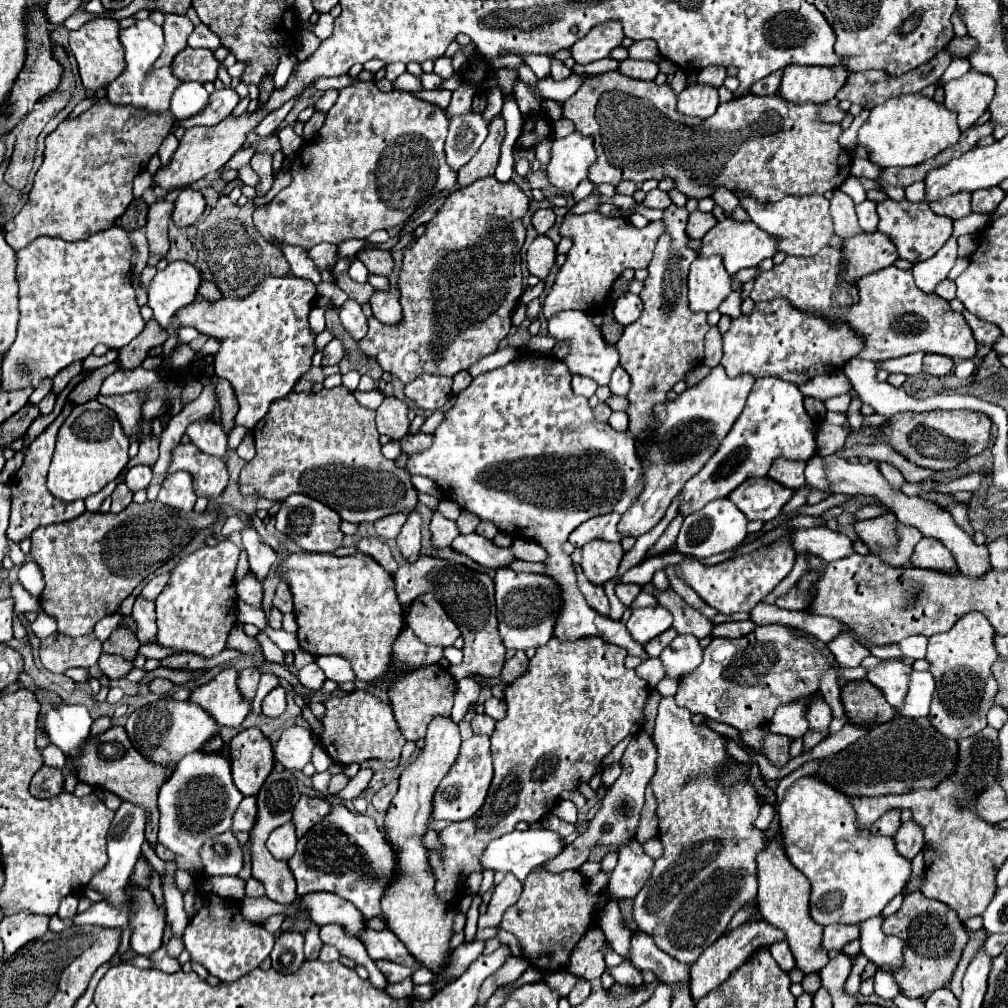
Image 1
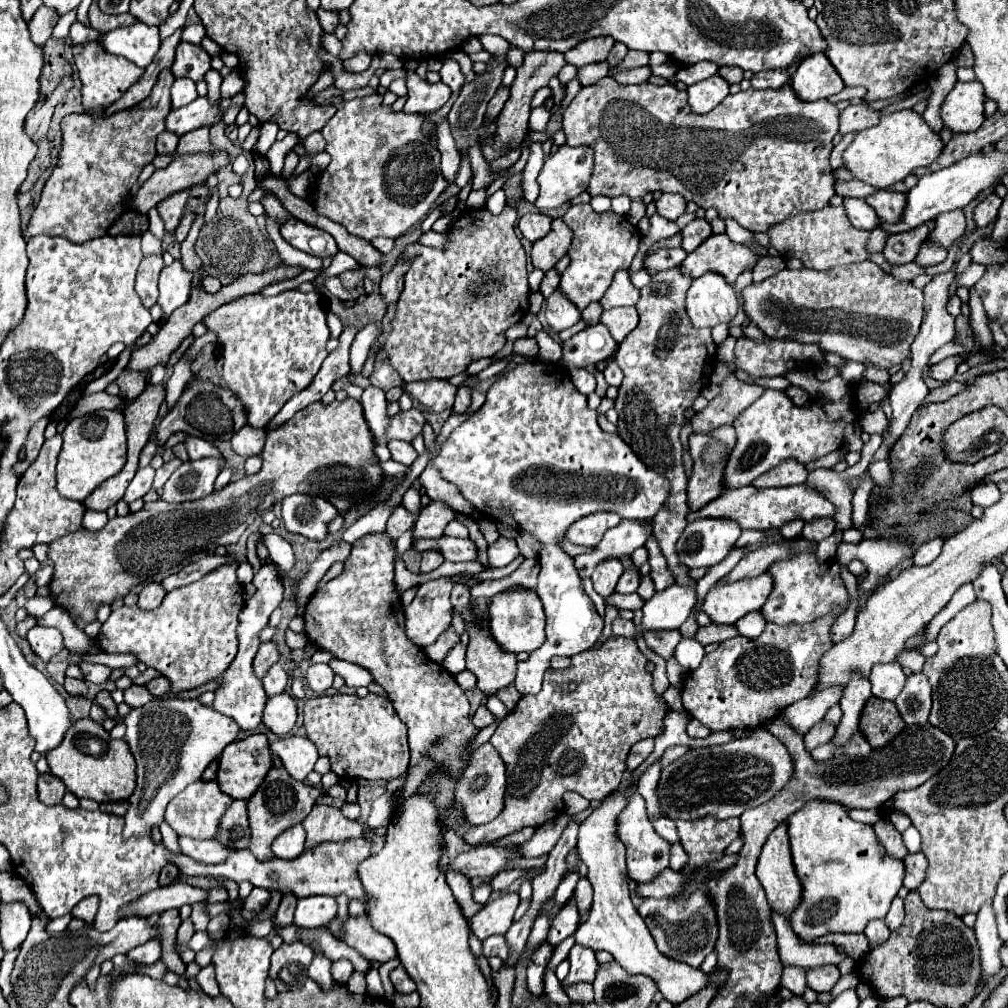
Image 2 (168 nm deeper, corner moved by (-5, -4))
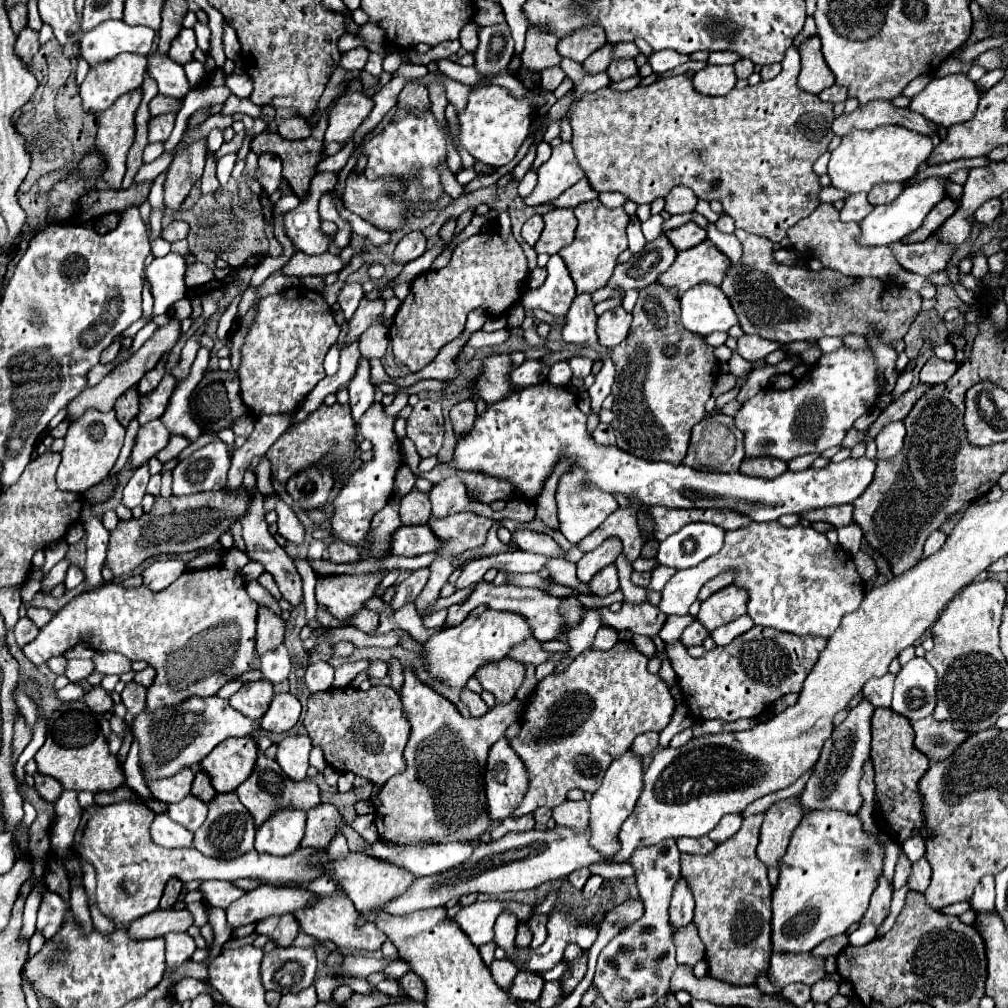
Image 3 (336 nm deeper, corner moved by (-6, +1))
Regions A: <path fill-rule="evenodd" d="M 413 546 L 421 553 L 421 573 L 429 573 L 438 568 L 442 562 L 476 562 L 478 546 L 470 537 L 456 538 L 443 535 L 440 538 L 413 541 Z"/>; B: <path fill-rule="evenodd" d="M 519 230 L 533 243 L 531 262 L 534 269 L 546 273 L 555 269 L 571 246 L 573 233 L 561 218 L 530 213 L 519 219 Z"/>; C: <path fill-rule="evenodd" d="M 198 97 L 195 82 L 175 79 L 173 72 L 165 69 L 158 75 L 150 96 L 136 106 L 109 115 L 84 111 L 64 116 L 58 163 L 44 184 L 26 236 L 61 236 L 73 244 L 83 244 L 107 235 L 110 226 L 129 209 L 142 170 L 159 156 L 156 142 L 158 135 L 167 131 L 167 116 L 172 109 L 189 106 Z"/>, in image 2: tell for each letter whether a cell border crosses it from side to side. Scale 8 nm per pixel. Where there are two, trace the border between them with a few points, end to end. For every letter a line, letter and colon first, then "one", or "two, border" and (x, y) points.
A: two, border (421, 553), (426, 549), (433, 548), (437, 549), (445, 559)
B: two, border (553, 219), (550, 231), (532, 242)
C: two, border (174, 78), (170, 86), (170, 104), (173, 108)

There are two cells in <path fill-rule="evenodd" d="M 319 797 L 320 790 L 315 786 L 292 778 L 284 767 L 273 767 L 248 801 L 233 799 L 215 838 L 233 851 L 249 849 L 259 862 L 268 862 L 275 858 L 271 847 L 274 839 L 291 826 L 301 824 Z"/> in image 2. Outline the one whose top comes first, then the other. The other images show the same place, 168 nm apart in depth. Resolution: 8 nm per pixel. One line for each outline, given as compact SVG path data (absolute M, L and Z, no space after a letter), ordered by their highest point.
M272 768L258 791L248 799L248 814L251 828L251 837L248 849L259 862L273 860L272 842L274 839L296 824L301 824L308 816L314 803L320 797L320 790L305 781L299 781L284 768Z
M233 799L230 809L221 821L221 829L215 838L225 846L235 850L248 849L251 828L250 828L248 803L246 800Z

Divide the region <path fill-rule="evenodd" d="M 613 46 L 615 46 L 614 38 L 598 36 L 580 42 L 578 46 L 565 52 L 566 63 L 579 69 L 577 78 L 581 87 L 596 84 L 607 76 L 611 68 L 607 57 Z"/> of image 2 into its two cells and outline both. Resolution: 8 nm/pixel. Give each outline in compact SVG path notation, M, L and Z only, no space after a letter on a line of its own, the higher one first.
M610 36L588 39L565 52L566 63L580 69L588 64L603 62L603 60L607 60L613 46L615 46L615 40Z
M607 60L597 62L597 64L588 64L578 70L577 78L580 81L581 87L596 84L603 77L607 76L611 68Z

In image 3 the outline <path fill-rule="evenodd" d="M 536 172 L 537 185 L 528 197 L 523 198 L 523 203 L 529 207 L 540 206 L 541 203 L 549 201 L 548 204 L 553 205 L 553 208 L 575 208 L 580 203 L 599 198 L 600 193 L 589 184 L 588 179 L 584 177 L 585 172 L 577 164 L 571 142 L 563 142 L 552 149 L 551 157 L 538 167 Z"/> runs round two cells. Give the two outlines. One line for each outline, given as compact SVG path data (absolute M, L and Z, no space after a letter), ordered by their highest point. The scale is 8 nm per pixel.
M563 142L552 149L551 157L536 172L537 185L528 197L523 198L523 203L529 207L557 199L585 175L577 164L571 142Z
M583 177L548 204L553 205L553 208L575 208L580 203L598 199L599 195L600 193L589 184L588 179Z

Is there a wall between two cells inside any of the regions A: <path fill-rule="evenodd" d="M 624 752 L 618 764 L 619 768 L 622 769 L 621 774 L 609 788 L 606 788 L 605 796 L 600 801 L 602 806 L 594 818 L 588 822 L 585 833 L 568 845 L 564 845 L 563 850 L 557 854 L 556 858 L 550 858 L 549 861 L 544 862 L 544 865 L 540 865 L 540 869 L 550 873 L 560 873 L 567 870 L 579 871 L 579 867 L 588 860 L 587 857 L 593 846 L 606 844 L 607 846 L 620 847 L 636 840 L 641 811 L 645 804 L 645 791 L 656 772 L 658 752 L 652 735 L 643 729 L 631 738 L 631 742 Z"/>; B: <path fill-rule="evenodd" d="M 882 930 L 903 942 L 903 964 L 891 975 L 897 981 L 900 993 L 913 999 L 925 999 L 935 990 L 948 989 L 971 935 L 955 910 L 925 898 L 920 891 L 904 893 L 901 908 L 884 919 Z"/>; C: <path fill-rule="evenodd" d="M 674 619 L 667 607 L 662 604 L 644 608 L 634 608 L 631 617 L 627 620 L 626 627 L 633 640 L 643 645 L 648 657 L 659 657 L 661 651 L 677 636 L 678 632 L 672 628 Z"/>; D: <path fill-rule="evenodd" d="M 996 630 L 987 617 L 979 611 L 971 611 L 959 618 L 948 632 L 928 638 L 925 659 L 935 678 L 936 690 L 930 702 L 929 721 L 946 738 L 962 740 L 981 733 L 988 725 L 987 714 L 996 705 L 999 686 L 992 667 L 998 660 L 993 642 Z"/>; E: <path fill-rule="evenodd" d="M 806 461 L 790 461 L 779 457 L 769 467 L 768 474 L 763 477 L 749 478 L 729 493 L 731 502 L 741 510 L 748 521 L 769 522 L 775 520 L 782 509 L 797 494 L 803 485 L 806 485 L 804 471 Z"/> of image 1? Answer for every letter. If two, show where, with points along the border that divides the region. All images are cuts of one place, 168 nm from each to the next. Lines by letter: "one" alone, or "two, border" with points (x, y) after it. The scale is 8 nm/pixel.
A: one
B: one
C: two, border (671, 627), (668, 627), (644, 645)
D: one
E: two, border (765, 475), (781, 484), (796, 492)

